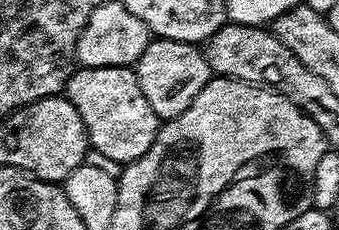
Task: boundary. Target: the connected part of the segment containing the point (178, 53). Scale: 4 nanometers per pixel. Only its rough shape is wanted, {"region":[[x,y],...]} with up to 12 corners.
{"region":[[154,37],[135,69],[161,120],[211,77],[200,45]]}

